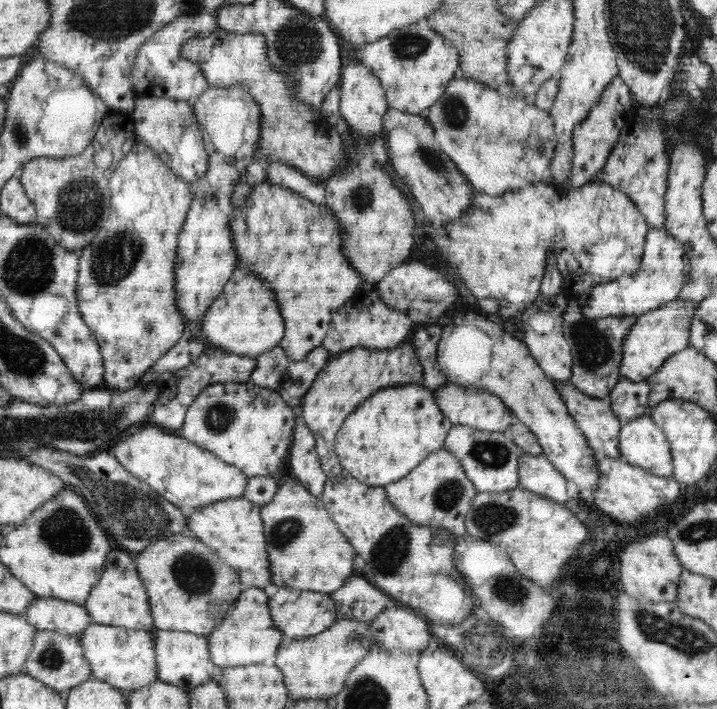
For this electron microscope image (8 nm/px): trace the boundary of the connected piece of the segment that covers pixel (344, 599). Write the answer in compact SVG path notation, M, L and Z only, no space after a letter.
M359 574L348 577L338 590L329 595L337 608L337 620L347 618L370 623L377 614L394 604L389 595Z

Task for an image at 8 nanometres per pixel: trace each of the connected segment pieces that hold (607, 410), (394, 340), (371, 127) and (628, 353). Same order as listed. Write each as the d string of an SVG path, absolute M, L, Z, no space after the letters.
M554 381L554 383L568 409L568 414L576 421L576 426L584 435L587 445L593 450L593 455L597 458L605 456L622 458L619 451L619 432L622 424L613 413L610 399L608 397L604 399L590 397L568 381Z
M362 284L350 300L332 313L323 347L333 355L355 347L372 350L394 349L413 334L412 326L414 323L407 313L390 308L379 300L375 285Z
M361 62L350 63L342 70L339 82L340 104L339 109L351 130L355 130L363 138L376 138L383 132L384 115L389 109L385 90L379 78Z
M672 300L662 308L650 310L637 317L637 321L628 329L619 371L624 379L634 382L647 381L664 361L674 354L690 346L690 325L699 302L689 300Z

